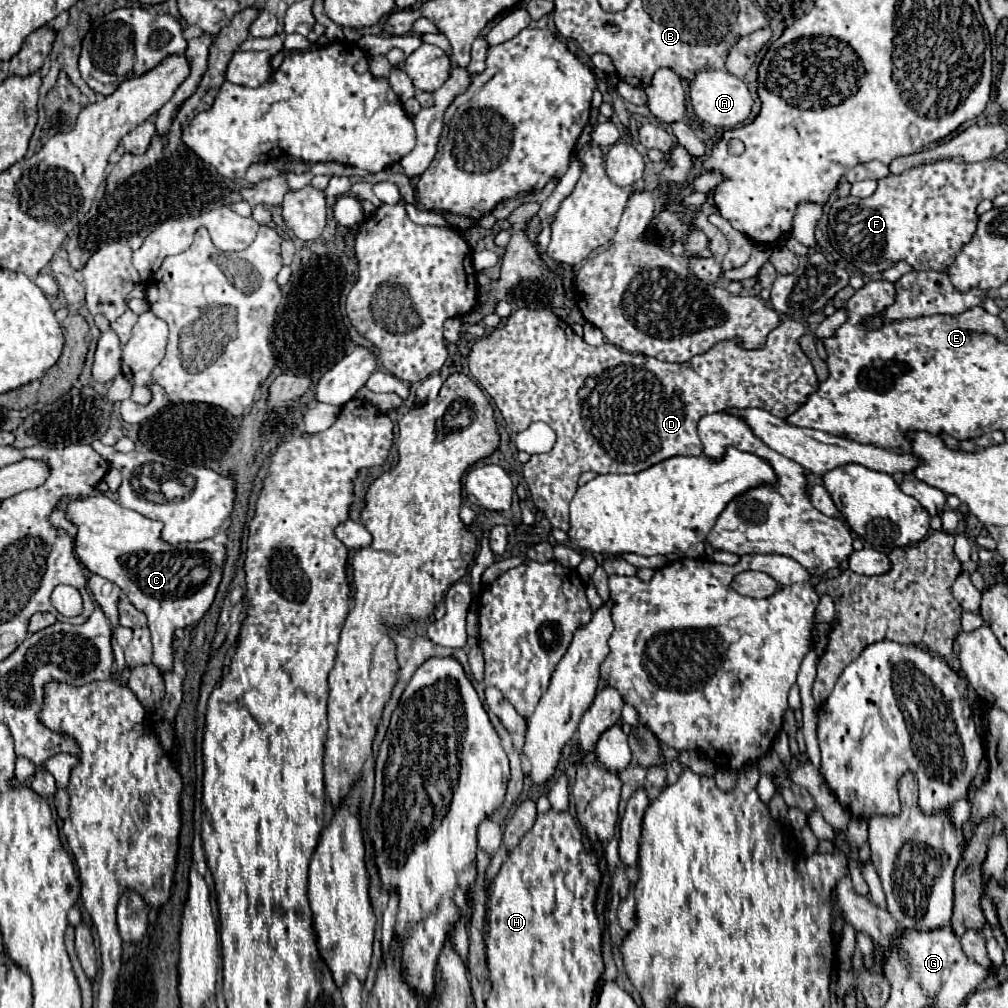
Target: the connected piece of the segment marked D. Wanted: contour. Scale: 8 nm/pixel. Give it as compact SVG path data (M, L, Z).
M547 307L535 311L519 309L487 337L477 339L467 361L471 375L493 397L507 427L514 433L527 429L533 421L543 421L557 433L557 443L549 453L533 455L523 465L523 479L535 507L547 515L555 529L567 531L571 527L569 503L585 471L601 475L639 473L675 455L701 455L703 447L697 435L697 421L727 407L757 407L781 419L789 417L819 387L813 365L797 343L803 333L807 329L801 323L785 319L767 335L763 349L743 349L735 339L727 339L715 343L707 353L691 357L687 363L663 363L653 357L627 353L611 343L593 347Z

